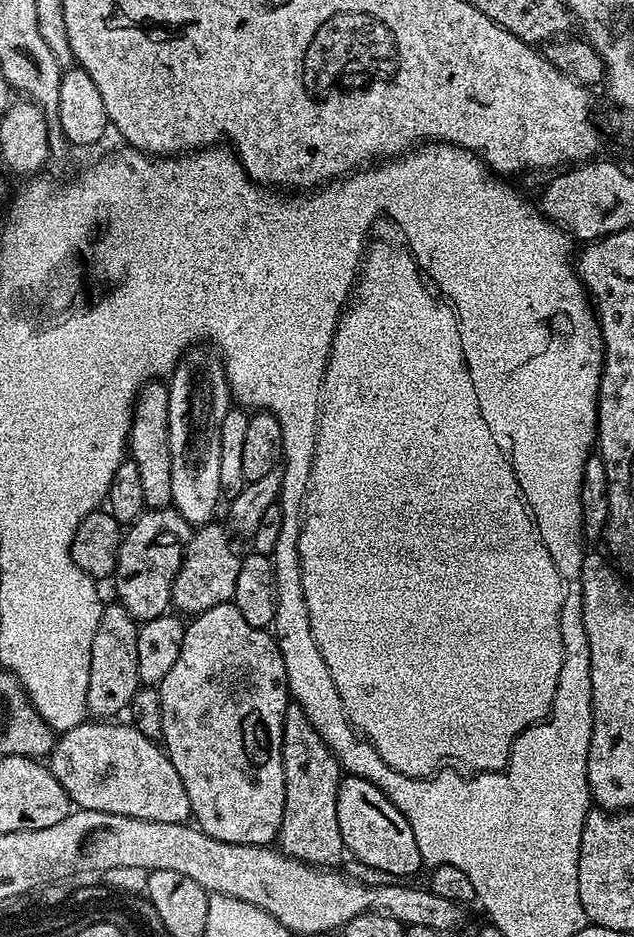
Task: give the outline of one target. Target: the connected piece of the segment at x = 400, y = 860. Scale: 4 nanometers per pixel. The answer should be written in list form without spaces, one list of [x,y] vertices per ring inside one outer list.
[[[345,775],[338,786],[338,830],[342,830],[342,842],[345,849],[355,859],[366,863],[367,866],[374,866],[375,869],[386,870],[389,874],[394,874],[397,878],[412,878],[419,868],[422,868],[418,842],[414,842],[414,830],[410,830],[410,822],[402,818],[398,806],[378,790],[366,778]]]

